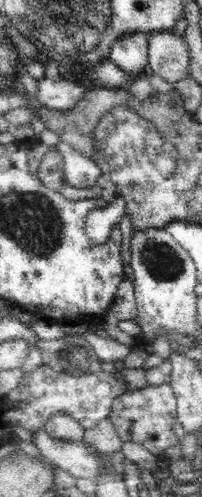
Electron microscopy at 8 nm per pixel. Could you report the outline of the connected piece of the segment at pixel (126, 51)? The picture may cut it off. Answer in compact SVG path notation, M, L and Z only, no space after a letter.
M134 32L118 38L108 58L123 72L138 73L148 66L148 32Z

